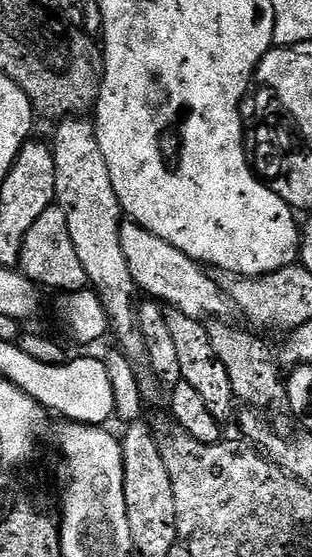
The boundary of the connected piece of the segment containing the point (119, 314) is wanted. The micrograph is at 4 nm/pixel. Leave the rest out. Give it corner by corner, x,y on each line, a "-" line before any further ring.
66,119
57,129
58,134
52,140
56,163
54,200
68,219
68,235
72,235
72,247
76,247
80,263
84,263
87,282
103,294
110,293
110,297
107,294
102,297
102,303
110,318
113,336
118,336
117,346
132,362
138,363
147,356
146,343
139,328
136,301
133,301
136,286
132,271
128,271
128,259
124,259
124,247
120,247
124,214
112,187
112,175
108,175
108,163
104,163
104,151
100,151
94,133
94,122

